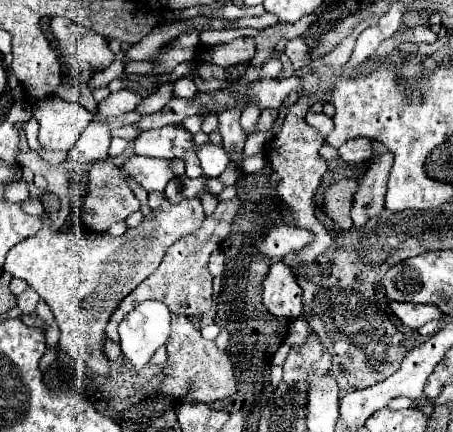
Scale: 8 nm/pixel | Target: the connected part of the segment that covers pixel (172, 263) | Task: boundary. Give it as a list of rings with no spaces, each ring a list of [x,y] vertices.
[[[238,197],[218,203],[216,211],[210,217],[204,219],[202,227],[194,235],[188,235],[186,239],[180,239],[174,247],[170,247],[170,251],[166,251],[166,257],[160,263],[158,271],[154,275],[150,275],[146,279],[146,283],[140,283],[118,305],[118,311],[114,311],[114,315],[110,317],[110,327],[118,327],[120,319],[126,313],[130,313],[138,303],[148,301],[148,299],[162,301],[162,303],[168,305],[168,309],[172,313],[180,313],[180,315],[186,315],[186,317],[192,317],[192,315],[200,315],[200,313],[210,311],[210,307],[212,307],[212,275],[208,271],[208,257],[210,257],[210,253],[214,249],[218,249],[218,245],[228,235],[230,225],[232,225],[232,219],[238,213],[240,205],[242,205],[242,199],[238,199]]]

